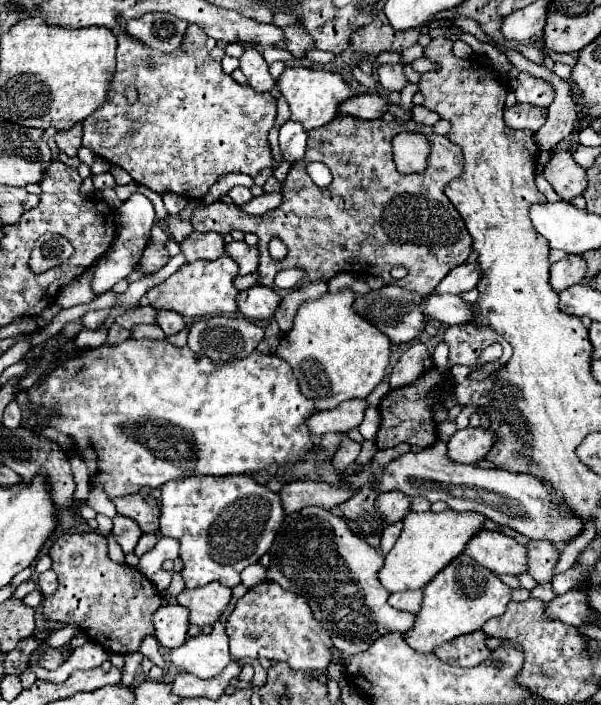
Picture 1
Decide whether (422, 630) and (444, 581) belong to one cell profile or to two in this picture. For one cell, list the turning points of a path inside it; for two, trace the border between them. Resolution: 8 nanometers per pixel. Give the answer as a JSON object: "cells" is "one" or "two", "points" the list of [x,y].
{"cells":"one","points":[[442,606]]}

